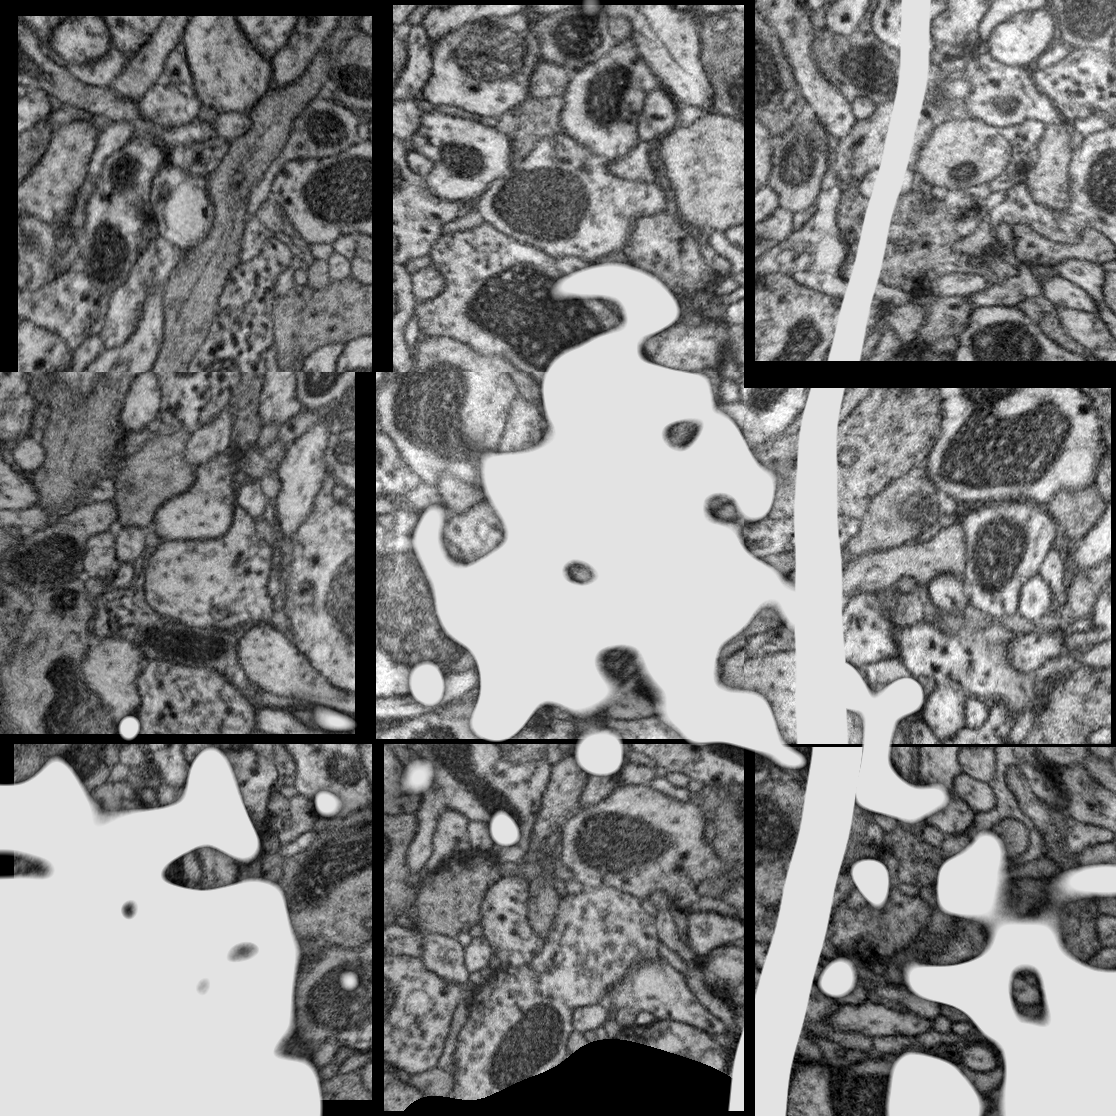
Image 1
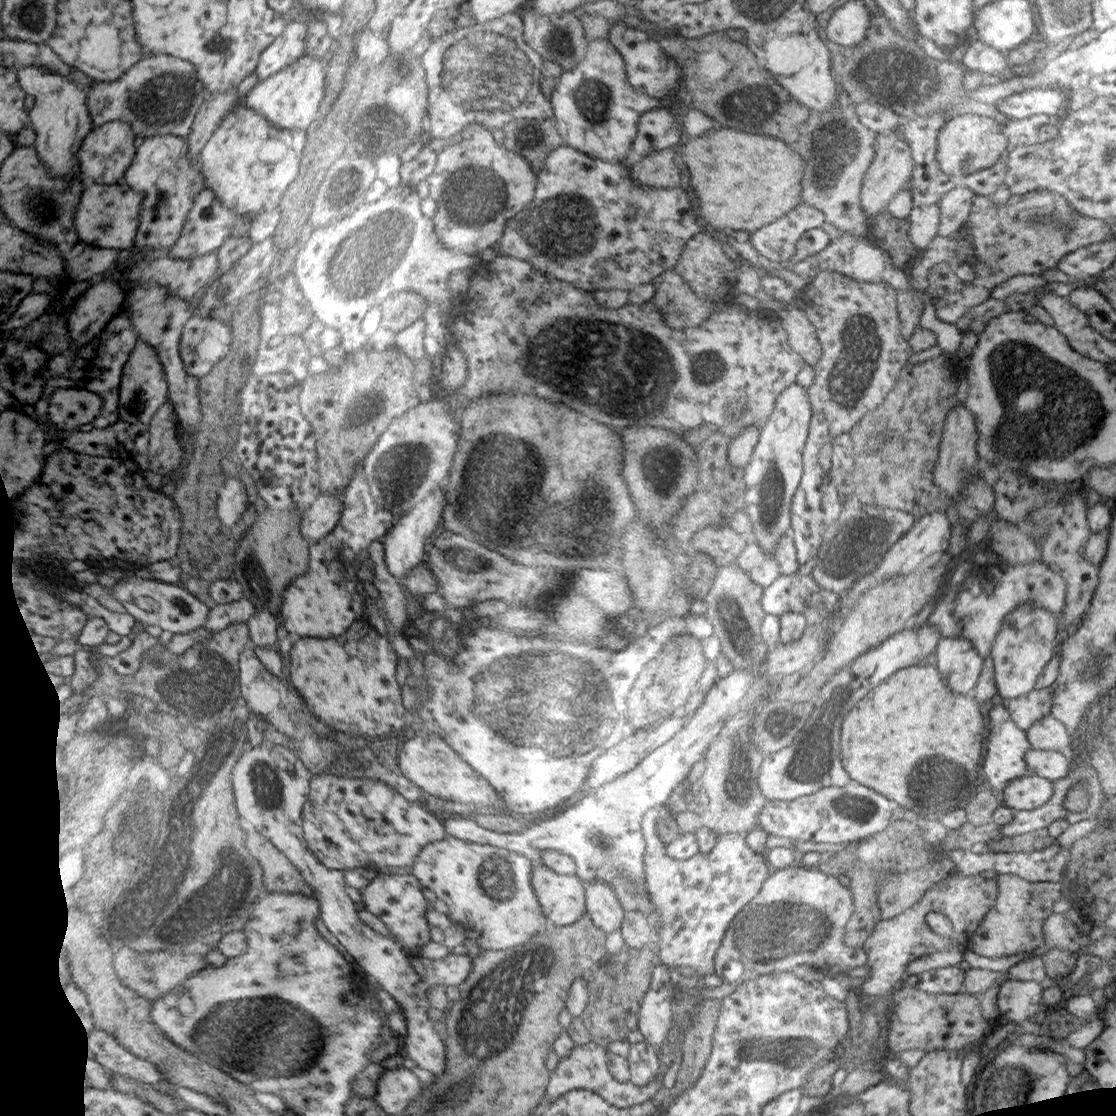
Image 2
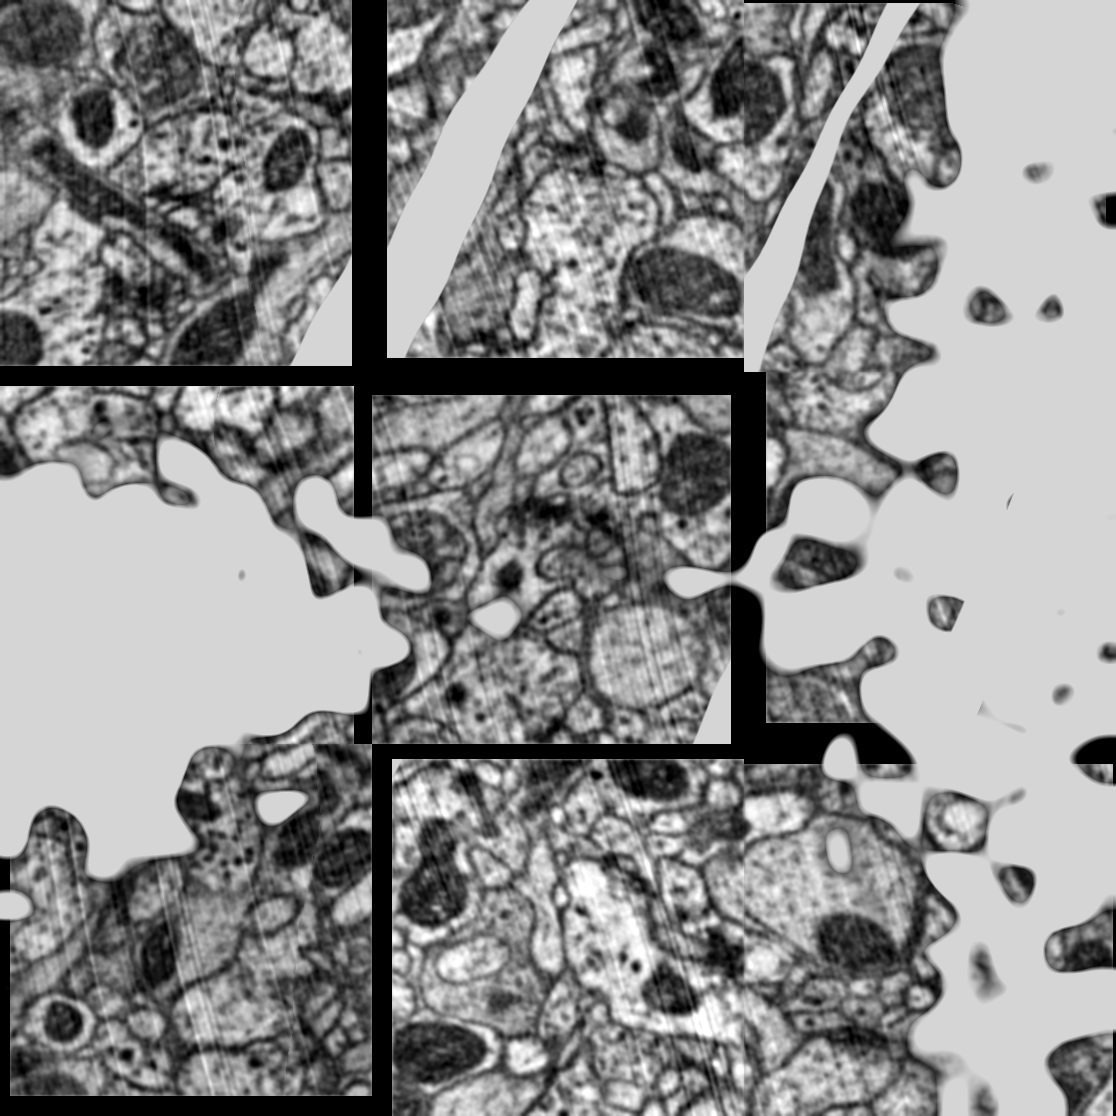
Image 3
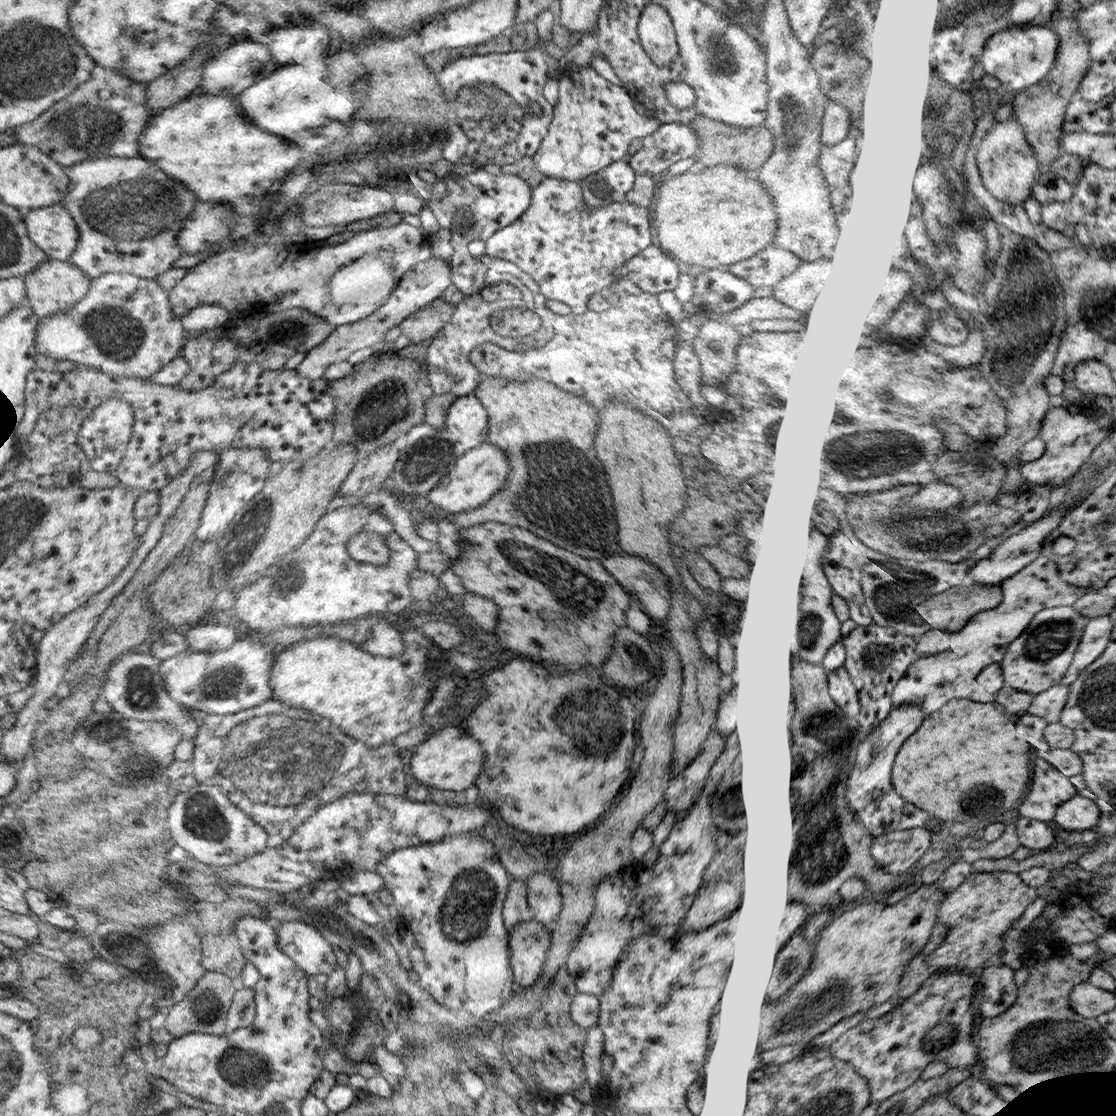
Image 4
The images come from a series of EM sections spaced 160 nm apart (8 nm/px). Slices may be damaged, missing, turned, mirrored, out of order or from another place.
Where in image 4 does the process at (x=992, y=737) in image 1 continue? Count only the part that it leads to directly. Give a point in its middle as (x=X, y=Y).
(x=1029, y=728)

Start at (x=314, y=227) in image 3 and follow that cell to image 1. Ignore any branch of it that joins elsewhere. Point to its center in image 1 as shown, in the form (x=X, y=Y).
(x=330, y=770)

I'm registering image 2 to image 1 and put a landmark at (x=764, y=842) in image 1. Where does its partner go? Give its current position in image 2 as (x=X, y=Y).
(x=893, y=880)

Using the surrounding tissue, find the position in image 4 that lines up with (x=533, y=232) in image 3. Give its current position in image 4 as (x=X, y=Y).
(x=599, y=1002)

